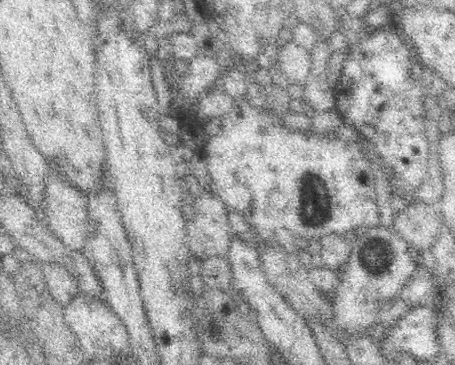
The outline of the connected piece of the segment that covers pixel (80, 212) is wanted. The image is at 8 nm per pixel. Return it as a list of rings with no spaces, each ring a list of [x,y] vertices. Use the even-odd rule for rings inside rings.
[[[48,176],[48,196],[46,196],[46,215],[48,226],[56,238],[72,248],[82,250],[88,234],[88,212],[84,194],[70,184],[58,182]]]

